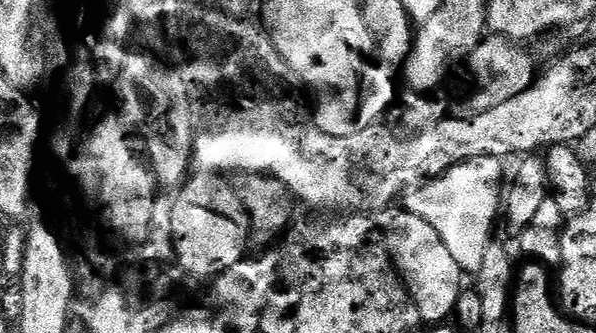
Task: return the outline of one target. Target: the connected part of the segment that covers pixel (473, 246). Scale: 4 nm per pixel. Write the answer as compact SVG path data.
M497 158L461 163L423 189L406 195L406 213L421 216L433 224L449 252L453 252L453 260L457 260L464 275L479 275L485 256L492 249L491 229L495 226L495 217L501 214L499 185L503 182L503 166L504 163Z

